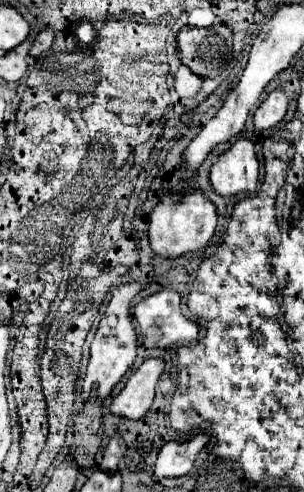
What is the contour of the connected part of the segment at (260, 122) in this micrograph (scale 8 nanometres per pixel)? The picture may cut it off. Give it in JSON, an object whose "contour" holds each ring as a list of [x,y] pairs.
{"contour":[[[281,89],[271,91],[253,115],[255,129],[257,131],[267,131],[267,129],[275,127],[285,117],[285,113],[287,113],[287,95]]]}

